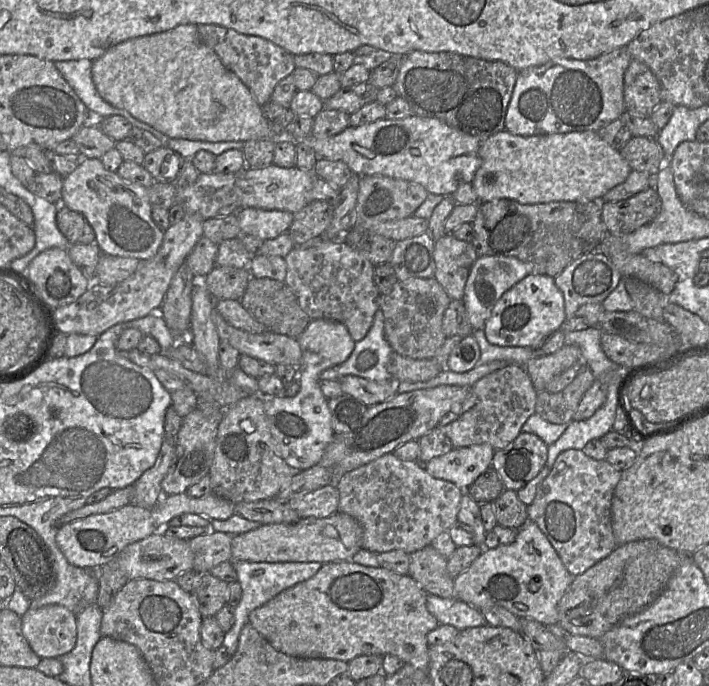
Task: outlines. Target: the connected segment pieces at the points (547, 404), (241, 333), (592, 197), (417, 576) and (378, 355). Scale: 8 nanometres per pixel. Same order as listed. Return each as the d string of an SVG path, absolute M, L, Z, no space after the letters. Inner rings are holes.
M583 364L575 379L562 391L538 392L535 413L554 424L569 424L578 409L579 403L595 381L591 369Z
M215 309L212 312L220 340L227 341L240 354L248 355L270 364L285 364L298 368L301 349L298 339L266 330L259 334L250 333L230 325Z
M502 130L483 140L479 148L482 164L471 182L480 202L499 198L516 200L521 204L556 201L600 201L612 188L624 182L632 168L617 150L595 131L521 136Z
M432 546L410 554L409 574L428 593L454 598L454 578L447 569L448 559Z
M379 308L367 335L355 343L350 357L343 363L323 371L321 379L336 381L346 375L355 375L376 382L391 381L388 363L393 353L385 338L384 315Z

